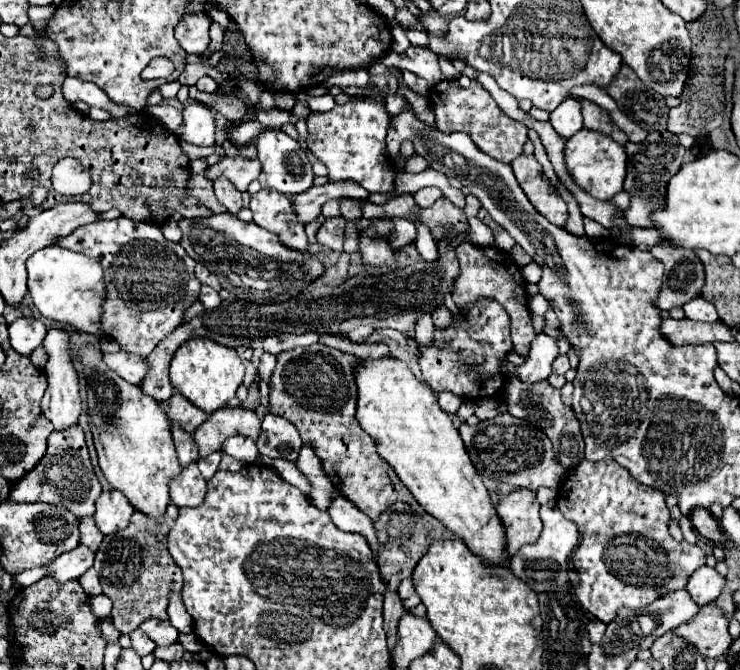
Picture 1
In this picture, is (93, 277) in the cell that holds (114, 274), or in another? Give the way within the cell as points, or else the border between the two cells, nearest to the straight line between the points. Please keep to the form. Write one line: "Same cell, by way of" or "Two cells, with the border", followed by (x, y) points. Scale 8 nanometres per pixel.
Two cells, with the border (56, 244), (65, 247), (65, 249), (87, 255), (87, 257), (98, 259), (101, 262), (107, 288), (103, 305), (104, 313), (101, 319), (105, 335)

